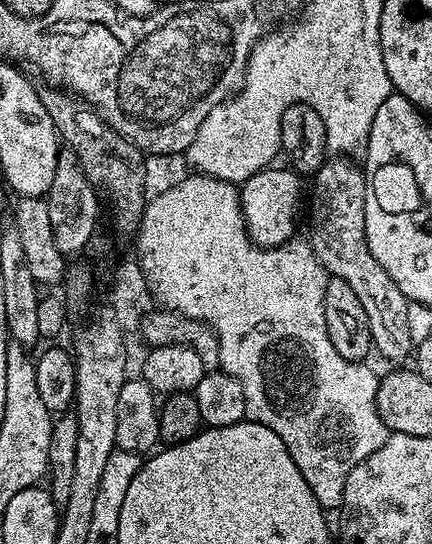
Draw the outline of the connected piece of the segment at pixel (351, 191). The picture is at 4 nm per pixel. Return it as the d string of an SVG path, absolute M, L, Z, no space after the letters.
M331 157L327 162L319 166L319 170L313 176L315 184L311 187L311 236L309 242L313 253L321 261L321 265L327 270L330 277L341 277L357 293L361 305L365 308L365 317L369 317L369 329L371 341L376 352L380 351L387 359L403 359L412 354L413 344L409 333L408 299L403 296L401 289L377 265L377 257L369 251L369 241L365 237L365 197L367 196L367 176L364 168L359 167L358 162L347 157Z

